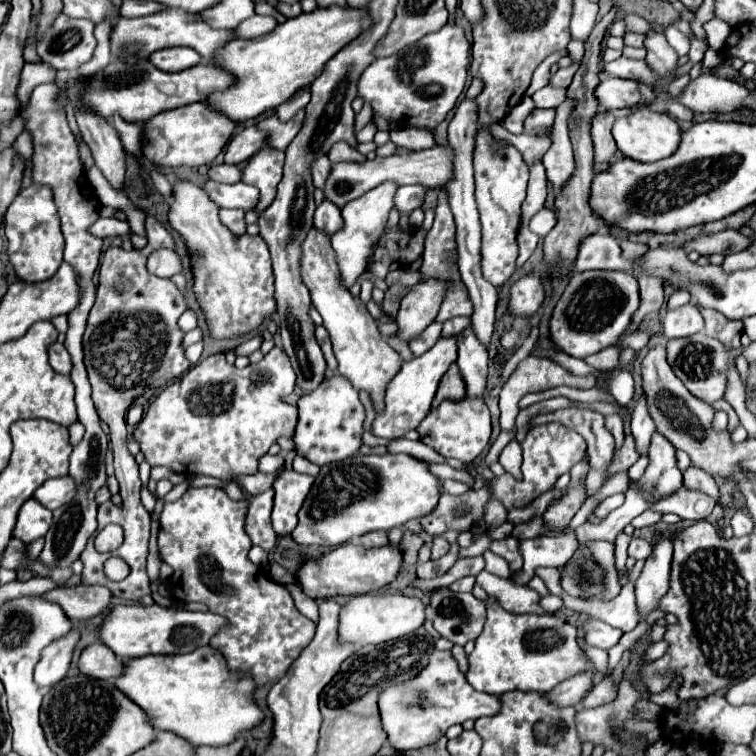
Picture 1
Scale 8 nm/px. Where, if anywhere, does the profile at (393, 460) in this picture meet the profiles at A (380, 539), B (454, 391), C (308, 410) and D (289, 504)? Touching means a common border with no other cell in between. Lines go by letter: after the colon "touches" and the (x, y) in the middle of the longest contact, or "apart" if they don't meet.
A: touches (373, 531)
B: apart
C: touches (340, 460)
D: touches (301, 505)

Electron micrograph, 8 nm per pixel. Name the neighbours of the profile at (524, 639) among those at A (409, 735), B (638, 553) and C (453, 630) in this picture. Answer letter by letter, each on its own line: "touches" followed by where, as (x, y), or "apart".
A: touches (478, 690)
B: apart
C: touches (483, 623)

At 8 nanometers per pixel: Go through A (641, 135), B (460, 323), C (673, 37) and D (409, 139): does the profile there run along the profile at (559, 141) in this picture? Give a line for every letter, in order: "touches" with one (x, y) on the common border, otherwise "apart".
A: apart
B: apart
C: apart
D: apart

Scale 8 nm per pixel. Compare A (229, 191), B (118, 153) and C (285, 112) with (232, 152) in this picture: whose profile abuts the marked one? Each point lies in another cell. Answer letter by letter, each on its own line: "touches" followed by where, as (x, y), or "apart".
A: apart
B: apart
C: apart

